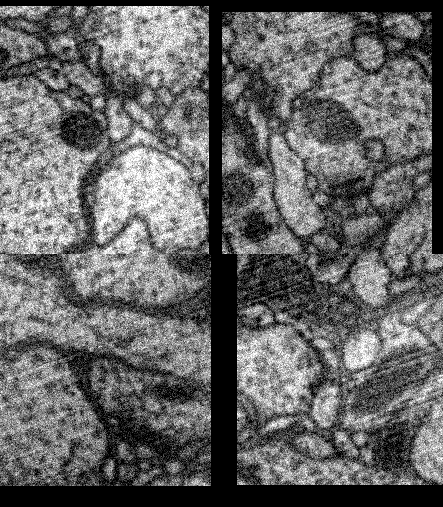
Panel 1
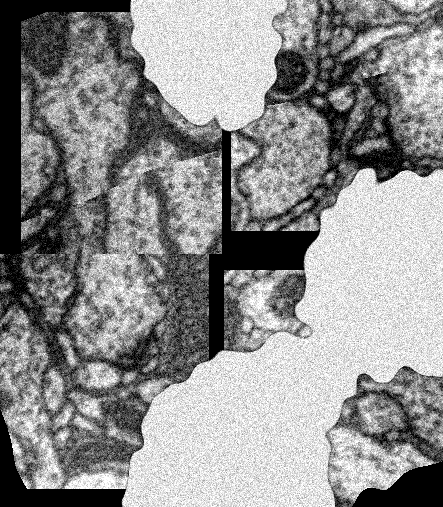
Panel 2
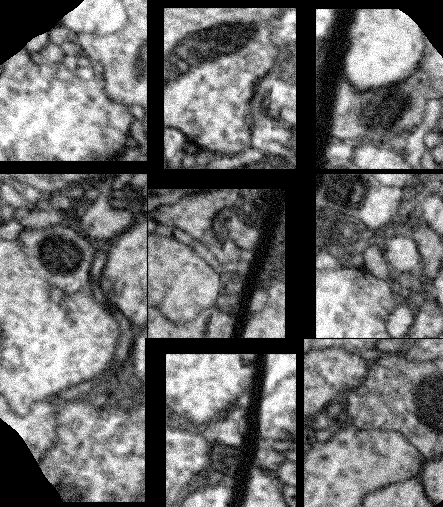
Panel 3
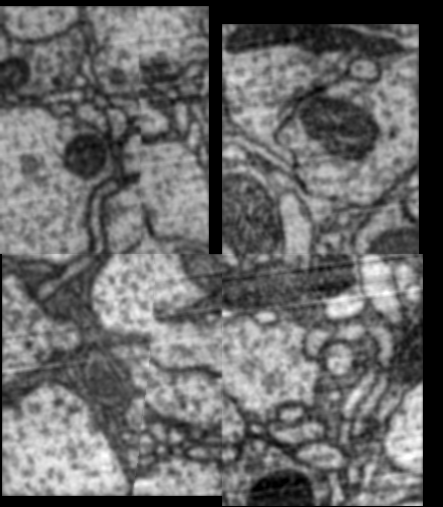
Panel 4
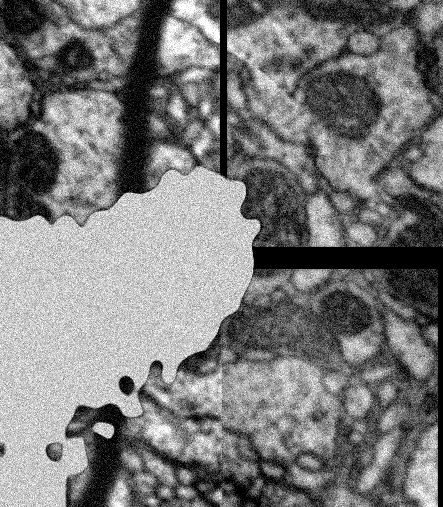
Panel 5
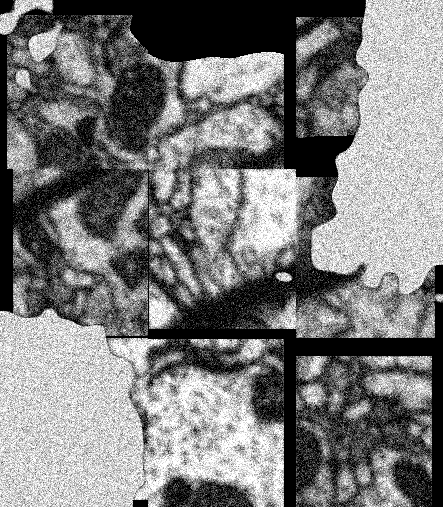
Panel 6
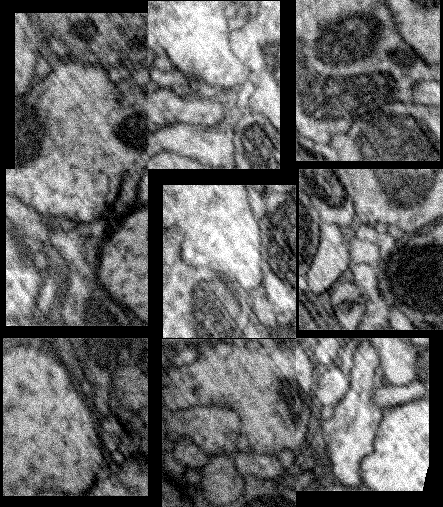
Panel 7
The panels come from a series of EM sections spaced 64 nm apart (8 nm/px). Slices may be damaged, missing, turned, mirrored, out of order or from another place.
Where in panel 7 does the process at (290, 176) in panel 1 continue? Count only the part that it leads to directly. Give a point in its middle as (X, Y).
(333, 254)

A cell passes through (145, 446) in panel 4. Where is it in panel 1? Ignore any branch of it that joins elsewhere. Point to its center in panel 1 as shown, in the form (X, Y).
(126, 472)

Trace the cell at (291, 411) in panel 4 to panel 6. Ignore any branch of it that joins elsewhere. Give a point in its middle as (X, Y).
(362, 472)

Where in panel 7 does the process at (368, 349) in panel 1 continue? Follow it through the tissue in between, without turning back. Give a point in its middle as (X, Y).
(332, 386)

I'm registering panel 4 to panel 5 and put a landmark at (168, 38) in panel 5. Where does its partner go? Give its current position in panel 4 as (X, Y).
(172, 36)

